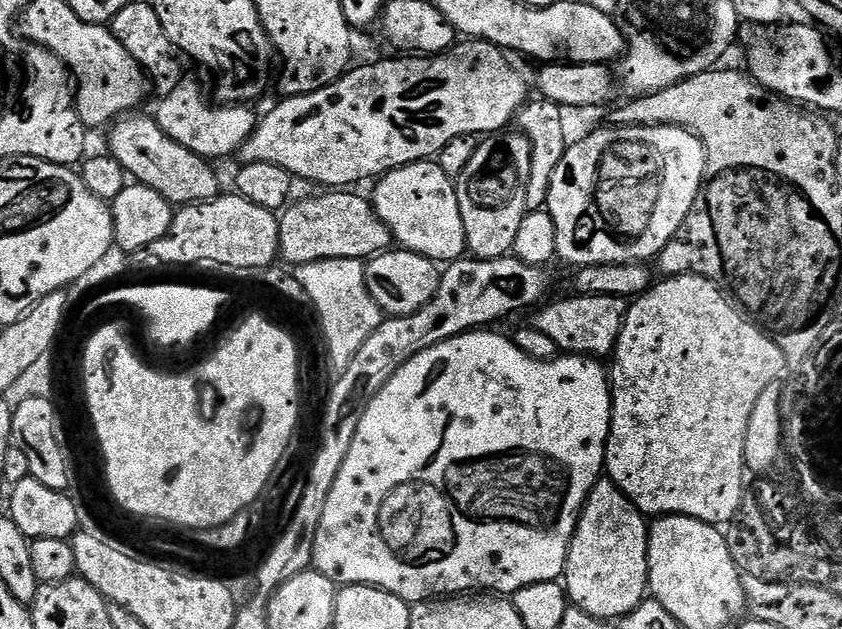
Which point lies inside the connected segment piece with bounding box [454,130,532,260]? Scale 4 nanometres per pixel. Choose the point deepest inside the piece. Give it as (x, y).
(488, 238)

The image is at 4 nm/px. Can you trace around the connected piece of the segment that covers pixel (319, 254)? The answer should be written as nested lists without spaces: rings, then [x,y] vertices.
[[[324,190],[321,196],[312,196],[309,200],[289,203],[283,209],[280,221],[280,256],[288,259],[292,266],[309,264],[311,260],[358,260],[367,261],[379,256],[393,247],[392,231],[378,218],[371,199],[362,197],[356,190]]]

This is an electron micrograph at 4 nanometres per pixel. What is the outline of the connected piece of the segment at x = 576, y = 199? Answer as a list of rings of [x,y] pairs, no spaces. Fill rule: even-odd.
[[[634,124],[628,127],[603,126],[597,132],[581,138],[577,144],[569,143],[564,150],[562,162],[558,162],[558,170],[554,170],[552,181],[548,187],[548,203],[546,210],[550,218],[554,218],[556,231],[556,254],[568,264],[576,264],[580,268],[595,264],[639,264],[659,257],[666,242],[684,225],[686,214],[690,214],[690,206],[694,206],[694,198],[698,198],[698,190],[704,181],[707,154],[704,152],[703,142],[685,128],[670,125],[642,125]]]

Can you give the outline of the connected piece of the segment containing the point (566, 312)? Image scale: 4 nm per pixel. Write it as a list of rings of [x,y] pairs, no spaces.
[[[573,294],[569,300],[556,300],[553,304],[547,304],[535,313],[537,316],[534,327],[552,338],[561,353],[576,353],[585,358],[604,358],[607,352],[609,355],[616,347],[616,339],[624,325],[624,316],[628,313],[629,301],[623,296]]]

